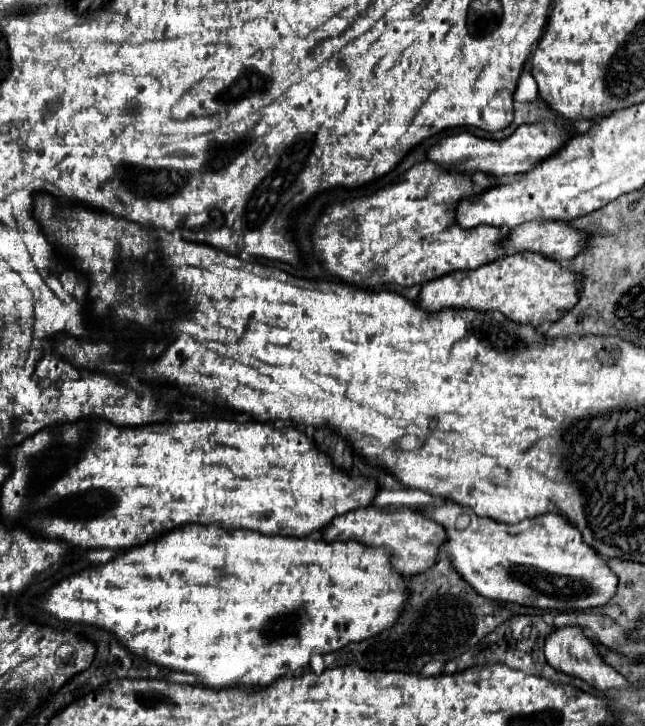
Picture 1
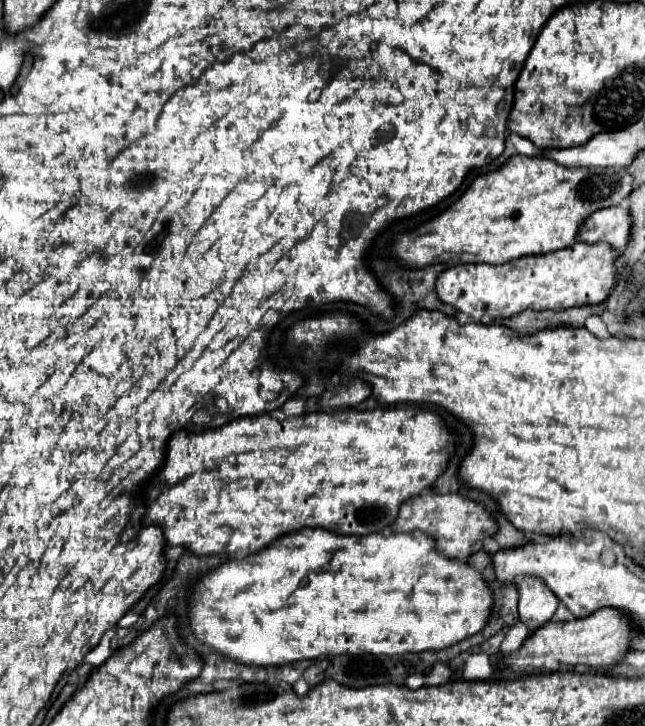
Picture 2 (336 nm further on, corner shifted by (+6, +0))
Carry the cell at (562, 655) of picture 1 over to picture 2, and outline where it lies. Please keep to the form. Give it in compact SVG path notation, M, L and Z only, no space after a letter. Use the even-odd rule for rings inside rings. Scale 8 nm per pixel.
M522 577L518 581L518 611L520 611L520 621L530 627L530 631L542 627L546 619L552 619L556 607L558 607L558 597L546 587L542 579L536 577Z

